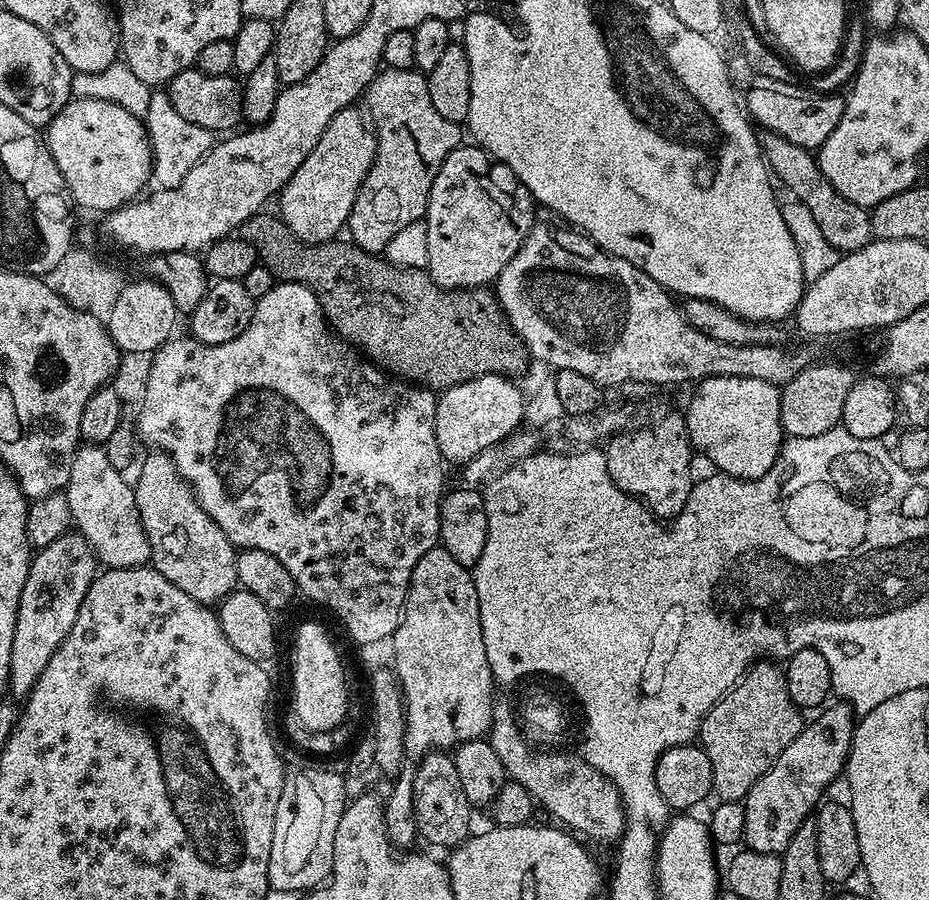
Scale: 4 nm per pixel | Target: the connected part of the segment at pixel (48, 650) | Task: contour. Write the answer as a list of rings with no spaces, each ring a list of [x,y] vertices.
[[[69,534],[50,542],[50,546],[39,549],[32,557],[30,574],[26,574],[26,586],[22,586],[22,598],[18,602],[18,622],[14,626],[14,647],[10,653],[10,680],[8,692],[11,695],[27,698],[32,692],[32,687],[38,682],[46,662],[54,656],[58,646],[66,638],[78,616],[82,606],[82,598],[86,598],[86,590],[90,590],[93,580],[98,575],[98,561],[92,548],[83,536]]]

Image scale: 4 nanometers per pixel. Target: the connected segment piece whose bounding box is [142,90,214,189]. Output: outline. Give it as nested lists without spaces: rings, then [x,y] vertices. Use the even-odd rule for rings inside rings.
[[[164,90],[153,91],[147,112],[142,119],[148,131],[148,140],[151,142],[153,183],[156,182],[159,189],[176,189],[198,161],[211,151],[214,143],[213,133],[187,122],[170,104],[167,91]]]

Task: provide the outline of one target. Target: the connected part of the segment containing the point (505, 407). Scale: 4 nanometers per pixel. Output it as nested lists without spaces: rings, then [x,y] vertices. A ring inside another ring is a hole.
[[[486,374],[473,380],[462,382],[453,388],[443,389],[436,401],[436,421],[434,430],[438,438],[438,450],[443,454],[445,461],[452,460],[457,466],[468,463],[470,458],[482,454],[486,446],[494,446],[500,440],[512,435],[521,427],[520,419],[526,416],[526,396],[520,393],[520,388],[509,377],[503,374]]]

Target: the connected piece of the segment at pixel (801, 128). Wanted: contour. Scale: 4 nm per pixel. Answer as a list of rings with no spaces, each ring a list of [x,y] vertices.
[[[752,86],[747,89],[748,97],[743,97],[742,104],[746,109],[747,115],[750,117],[753,125],[759,126],[766,132],[777,132],[782,138],[786,138],[786,142],[794,142],[794,146],[802,146],[809,150],[818,150],[826,142],[826,138],[830,138],[830,134],[834,134],[834,126],[838,126],[838,118],[842,118],[842,110],[844,109],[845,97],[843,95],[835,96],[832,92],[790,92],[794,90],[785,90],[780,86],[764,86],[768,88],[758,88],[759,86]]]

